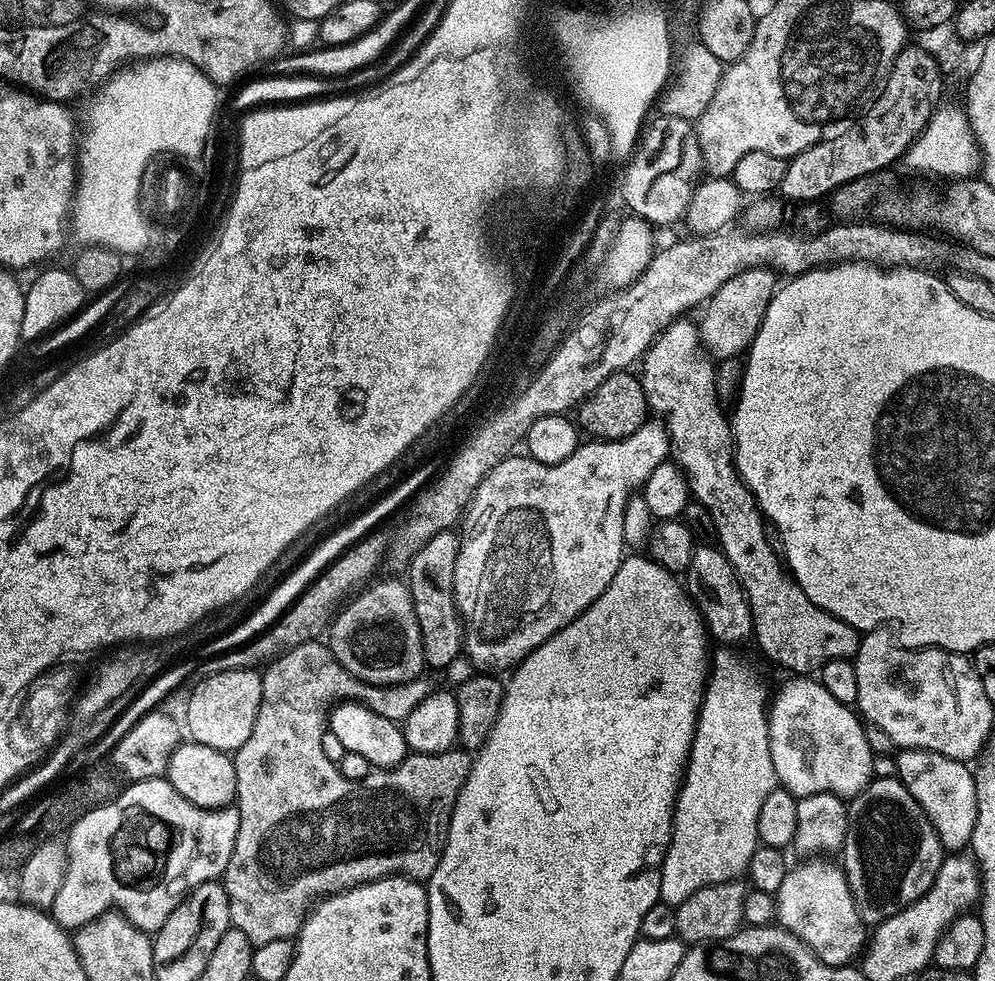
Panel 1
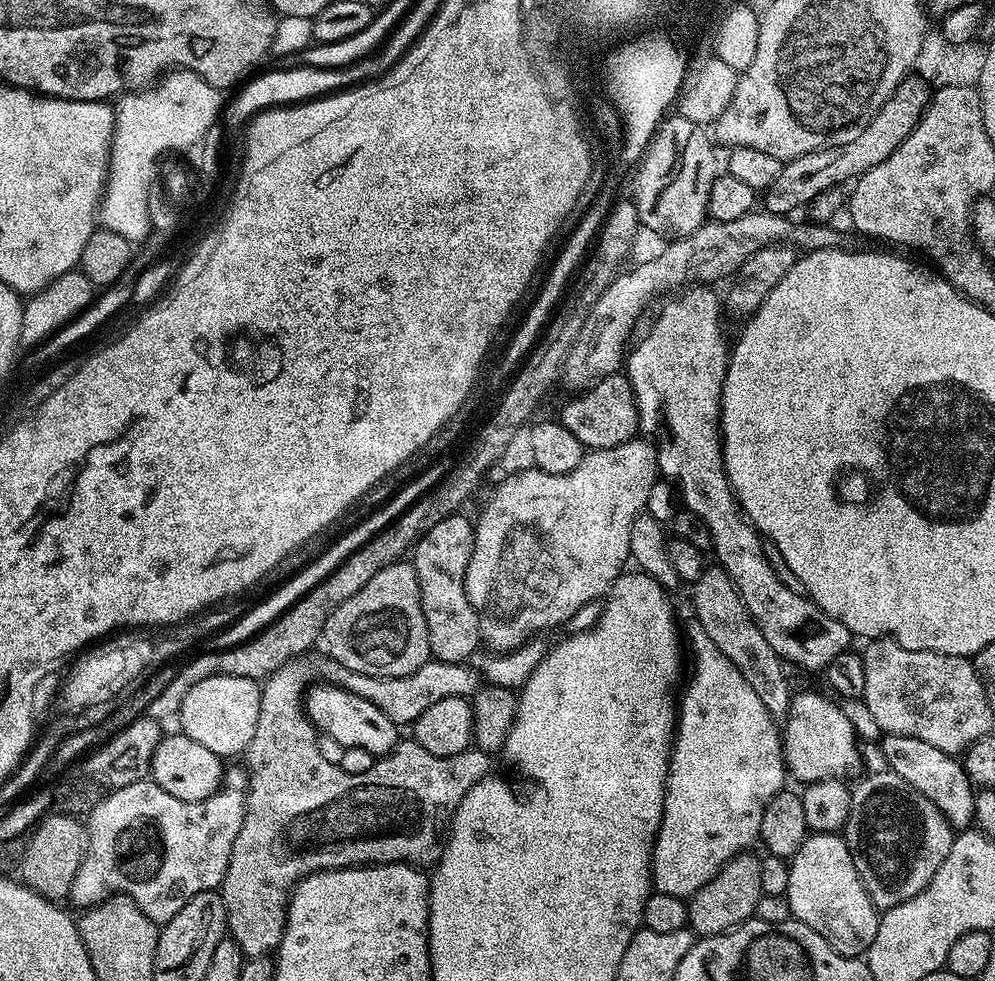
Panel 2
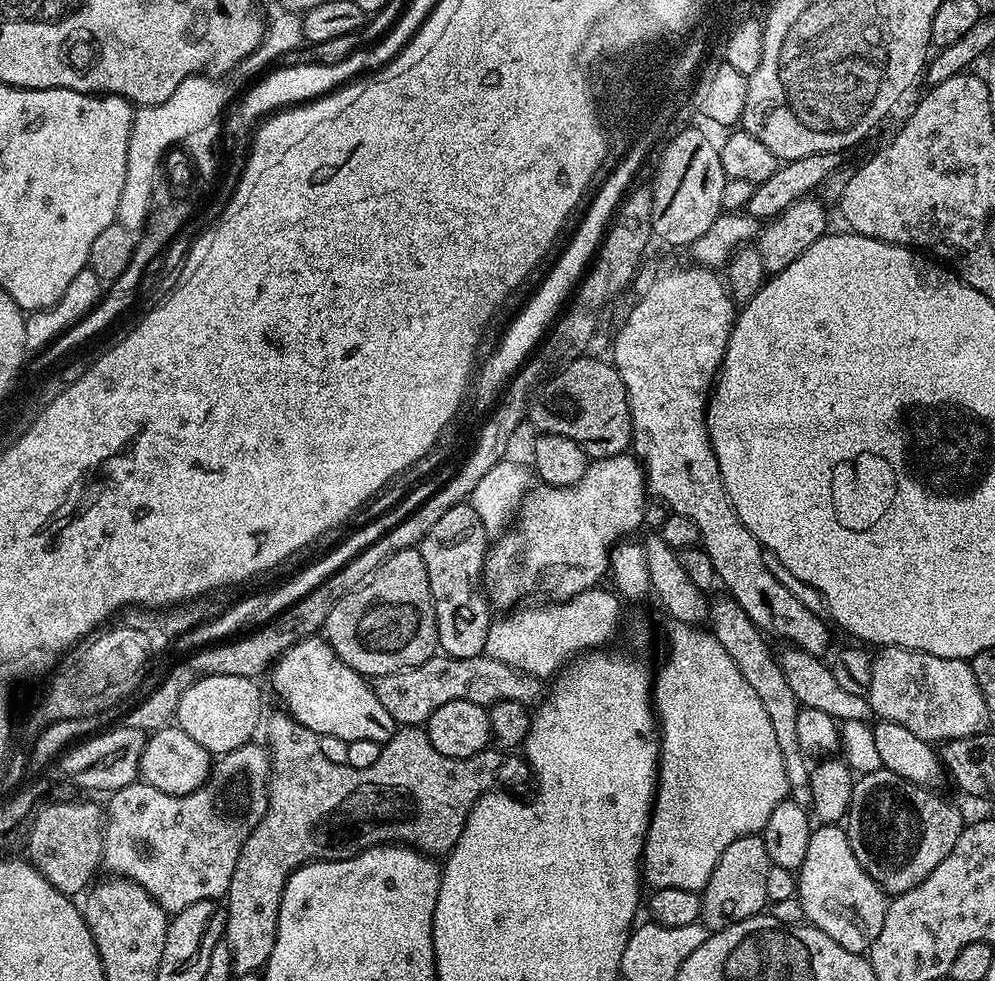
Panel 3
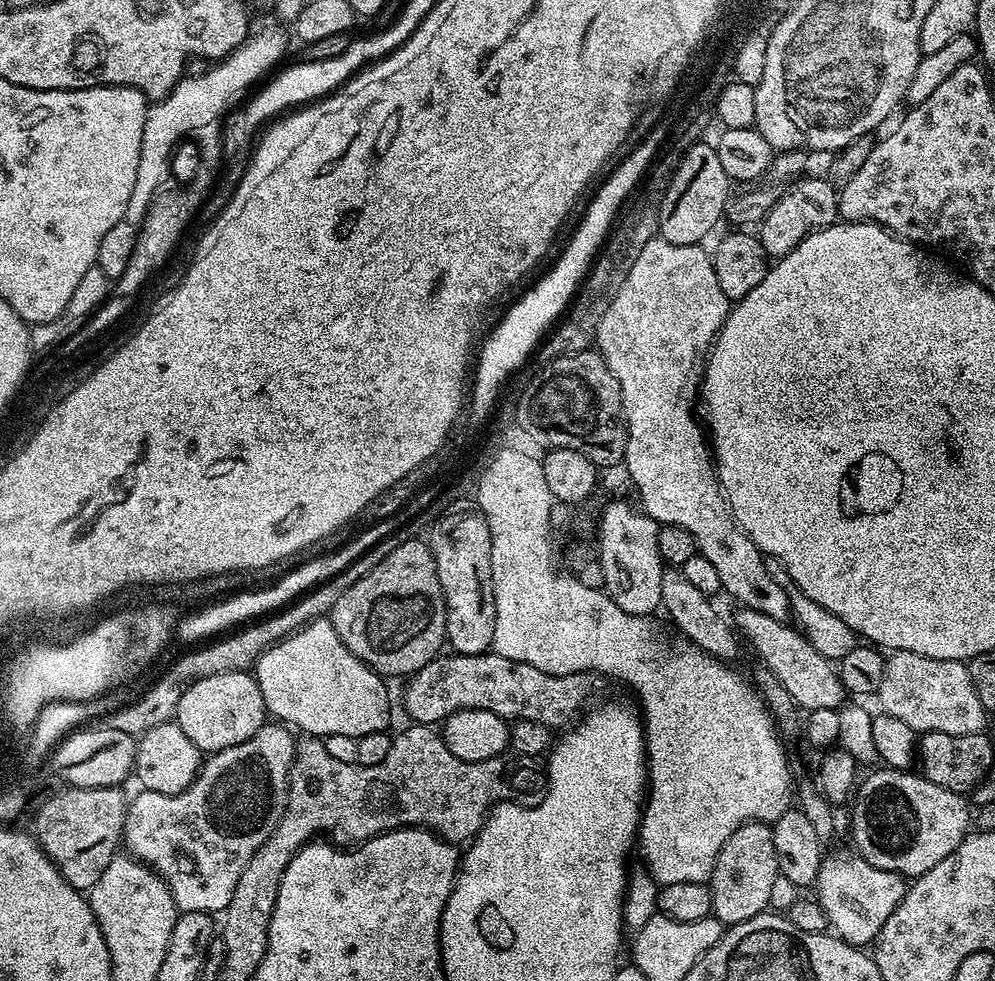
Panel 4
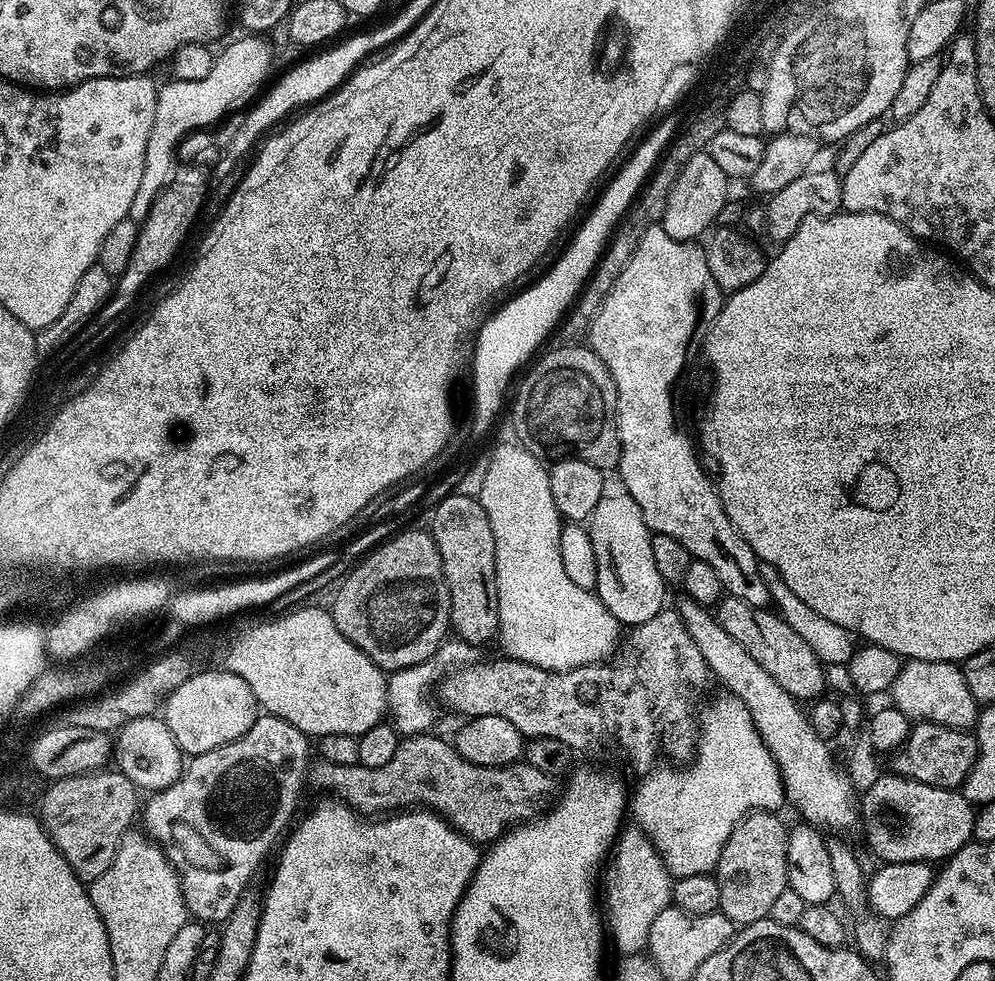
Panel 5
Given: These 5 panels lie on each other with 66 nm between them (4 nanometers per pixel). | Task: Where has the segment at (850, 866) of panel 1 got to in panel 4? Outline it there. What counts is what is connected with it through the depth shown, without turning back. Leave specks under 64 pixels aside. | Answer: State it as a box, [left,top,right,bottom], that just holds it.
[851,767,974,878]

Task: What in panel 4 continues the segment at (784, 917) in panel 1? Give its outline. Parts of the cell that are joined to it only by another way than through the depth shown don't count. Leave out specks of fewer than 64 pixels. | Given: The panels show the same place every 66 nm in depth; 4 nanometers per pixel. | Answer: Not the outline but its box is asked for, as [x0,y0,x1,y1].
[815,851,905,946]

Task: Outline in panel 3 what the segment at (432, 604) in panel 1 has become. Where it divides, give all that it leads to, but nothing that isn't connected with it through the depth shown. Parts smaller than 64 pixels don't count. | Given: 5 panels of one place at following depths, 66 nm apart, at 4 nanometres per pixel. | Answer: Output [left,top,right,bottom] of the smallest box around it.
[418,503,494,658]

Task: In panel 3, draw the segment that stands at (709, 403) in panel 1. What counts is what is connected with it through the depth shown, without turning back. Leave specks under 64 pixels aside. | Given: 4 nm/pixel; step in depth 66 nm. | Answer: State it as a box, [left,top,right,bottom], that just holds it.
[611,266,828,656]

